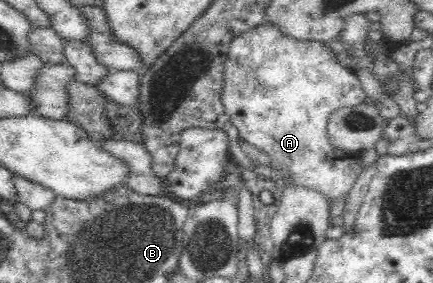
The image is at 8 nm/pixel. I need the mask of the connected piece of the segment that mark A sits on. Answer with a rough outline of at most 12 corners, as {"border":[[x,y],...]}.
{"border":[[264,22],[231,40],[221,102],[296,184],[346,202],[325,130],[364,102],[329,42]]}

